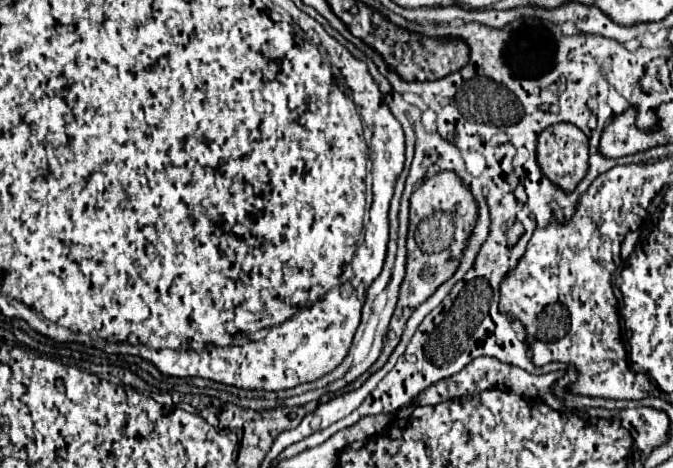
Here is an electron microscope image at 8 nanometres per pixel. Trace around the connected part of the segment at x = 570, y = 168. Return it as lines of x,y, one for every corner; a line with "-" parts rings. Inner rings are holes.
561,122
561,124
549,126
539,136
537,158
539,158
539,166
541,166
543,174
551,182
561,186
563,190
571,192
583,180
583,176
587,174
587,168
589,168
589,142
587,142
587,136
581,130
577,130
577,126
573,126
573,124

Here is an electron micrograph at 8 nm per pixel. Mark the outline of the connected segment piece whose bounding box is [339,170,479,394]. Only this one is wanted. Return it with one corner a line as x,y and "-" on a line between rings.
451,170
439,172
439,174
423,180
423,184
413,192
411,212
409,212
409,236
407,236
407,272
405,272
405,278
401,284
399,302
393,312
389,332
385,336
383,352
365,374
361,374
355,382
347,384
339,394
357,390
371,374
375,374
387,362
387,358
391,356
391,352
395,350
395,346
401,340
405,322
411,316
411,312
419,304
423,304
437,290
437,286
441,286
445,280
449,280
455,274
455,270
459,268
461,256
467,248
467,240
473,234
477,216
479,216
479,210
477,210
477,202
473,198
473,194
469,194
469,188

